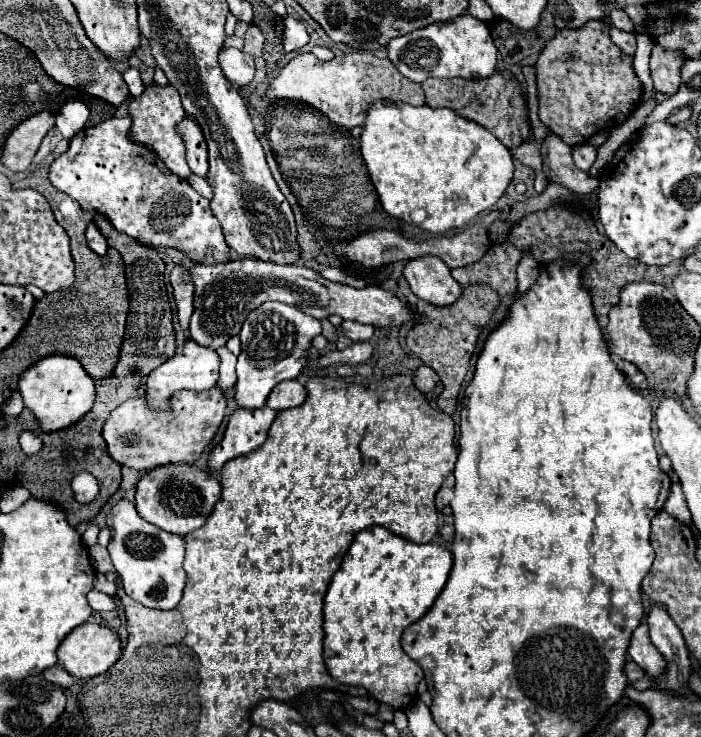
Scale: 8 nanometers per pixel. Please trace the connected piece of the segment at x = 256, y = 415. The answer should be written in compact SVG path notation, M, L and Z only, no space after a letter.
M260 407L260 409L236 409L228 423L222 441L208 455L208 469L218 471L222 465L234 457L246 455L260 447L266 441L268 429L278 411Z

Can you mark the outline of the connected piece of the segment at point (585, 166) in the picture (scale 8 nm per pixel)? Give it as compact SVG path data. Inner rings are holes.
M582 145L582 147L576 147L576 149L574 149L574 163L576 163L578 169L588 171L588 169L592 167L594 159L596 159L596 147L592 147L592 145Z

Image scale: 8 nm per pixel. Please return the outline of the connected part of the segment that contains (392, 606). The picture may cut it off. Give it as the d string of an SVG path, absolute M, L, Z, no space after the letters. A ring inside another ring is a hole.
M372 525L370 529L364 529L364 533L358 533L344 555L340 569L334 573L324 599L324 659L330 675L340 683L364 687L374 699L394 709L408 707L416 697L416 687L424 673L422 667L404 653L400 639L404 629L424 617L424 613L432 607L434 599L448 581L452 561L454 557L450 549L444 545L418 545L404 537L396 537L380 525Z

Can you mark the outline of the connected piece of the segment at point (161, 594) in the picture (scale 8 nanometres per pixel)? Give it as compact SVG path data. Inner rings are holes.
M120 499L110 513L106 515L106 523L110 527L110 543L108 551L112 563L122 577L122 587L128 597L142 603L144 607L154 609L172 609L180 603L182 591L186 585L184 563L184 539L166 531L160 531L156 525L144 521L134 503L128 499Z

